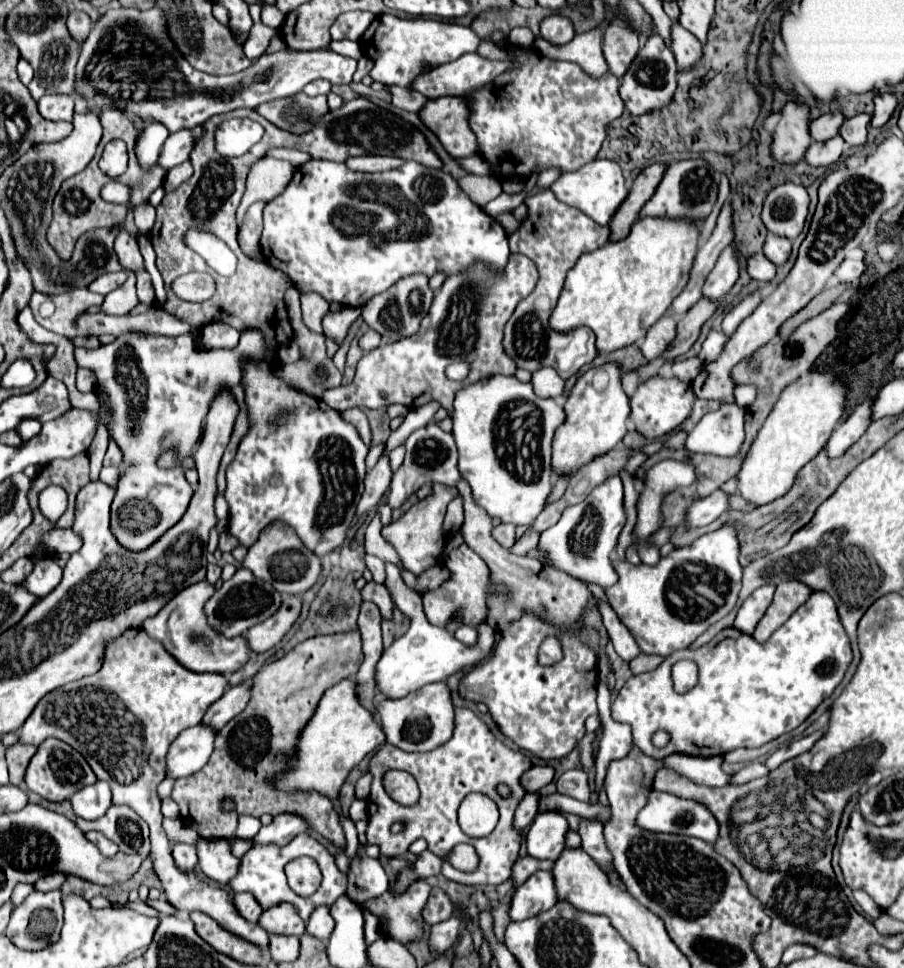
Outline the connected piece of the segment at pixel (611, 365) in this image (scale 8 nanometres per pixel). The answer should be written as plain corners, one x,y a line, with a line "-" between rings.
606,362
598,368
590,368
576,380
564,404
566,422
556,430
552,442
552,466
556,474
572,474
598,454
604,454
622,442
622,438
626,436
630,404
620,380
620,362

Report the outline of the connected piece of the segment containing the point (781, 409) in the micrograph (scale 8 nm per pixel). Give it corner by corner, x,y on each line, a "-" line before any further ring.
810,370
782,390
738,474
738,490
746,500
764,506
792,488
800,468
818,456
840,424
846,408
846,390
848,386
842,378
834,378
828,370

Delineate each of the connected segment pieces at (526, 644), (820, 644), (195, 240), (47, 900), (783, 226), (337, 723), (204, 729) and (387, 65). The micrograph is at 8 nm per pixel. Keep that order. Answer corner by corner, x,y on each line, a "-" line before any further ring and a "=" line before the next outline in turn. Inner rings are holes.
532,614
522,616
518,622
512,622
512,626
502,634
500,644
492,652
488,660
484,660
480,666
472,668
460,684
460,694
472,702
484,702
502,730
506,738
510,738
514,744
518,744
522,750
532,752
534,756
540,756
544,760
552,758
562,758
572,752
572,748
582,740
584,736
584,720
592,714
598,714
596,708
596,656
590,648
582,646
582,642
574,636
564,636
562,646
564,646
564,658
554,664
554,666
538,666
536,654
540,642
552,634
554,630
=
814,592
806,604
802,604
786,622
780,626
772,638
758,644
752,636
728,628
720,632
712,642
698,650
678,650
670,654
656,670
632,676
624,688
618,692
612,704
612,718
618,722
628,722
632,726
634,744
648,756
668,756
668,754
690,754
690,756
718,756
734,748
760,748
762,744
792,732
798,728
822,700
826,700
834,688
842,682
848,666
852,662
850,638
838,618
838,610
830,594
-
678,660
694,660
700,670
700,684
696,684
688,694
674,694
670,682
670,668
-
658,730
670,734
670,742
664,748
652,744
652,736
=
188,230
184,234
184,242
190,250
200,254
210,268
214,268
222,276
232,276
236,270
236,256
232,250
214,234
202,230
=
32,892
14,908
6,936
22,950
42,950
58,940
62,928
62,892
=
794,182
780,184
764,200
762,222
768,232
794,240
804,228
808,202
810,198
804,186
=
342,680
338,682
336,686
328,688
316,708
316,714
312,716
312,720
308,722
308,726
302,730
300,734
300,742
298,742
298,764
288,770
286,774
282,774
276,784
280,790
318,790
322,794
326,794
330,800
338,798
338,790
344,782
344,778
348,776
348,772
370,752
374,752
378,746
384,744
386,740
386,734
382,732
382,724
374,720
372,712
368,708
364,708
360,702
358,702
358,690
356,690
356,682
354,680
=
198,724
194,728
186,728
170,746
166,776
184,778
202,770
214,750
214,738
216,730
210,730
210,726
=
382,14
366,30
362,38
362,52
374,64
368,72
372,80
386,86
394,84
410,90
414,78
420,72
452,62
466,52
478,52
480,44
482,38
474,30
454,22
438,22
432,18
398,18
394,14

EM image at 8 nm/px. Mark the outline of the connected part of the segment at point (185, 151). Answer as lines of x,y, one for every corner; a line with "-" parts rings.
196,126
196,128
190,128
190,130
180,130
180,132
170,134
168,140
162,146
158,164
162,168
170,170
172,166
186,162
188,156
190,156
190,150
194,150
194,142
198,142
198,138
202,138
202,134
204,134
204,128
202,126

